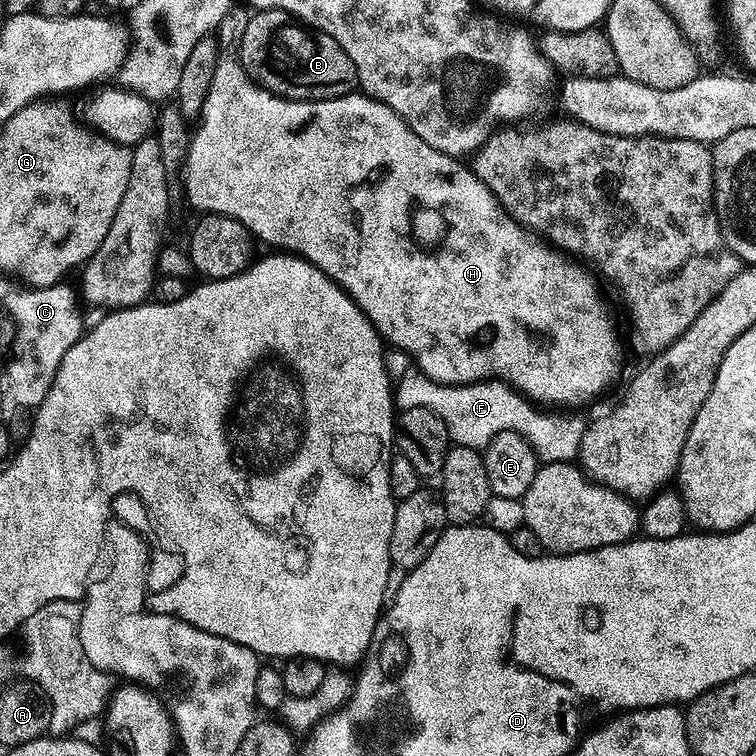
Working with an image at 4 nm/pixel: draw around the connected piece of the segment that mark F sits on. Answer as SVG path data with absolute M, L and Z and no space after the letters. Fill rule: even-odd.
M415 366L399 374L395 381L394 404L400 410L425 408L438 414L453 445L483 450L502 431L514 431L530 444L540 464L575 461L580 455L582 434L586 427L585 417L580 417L580 414L557 414L545 410L501 380L480 380L476 384L439 384Z

